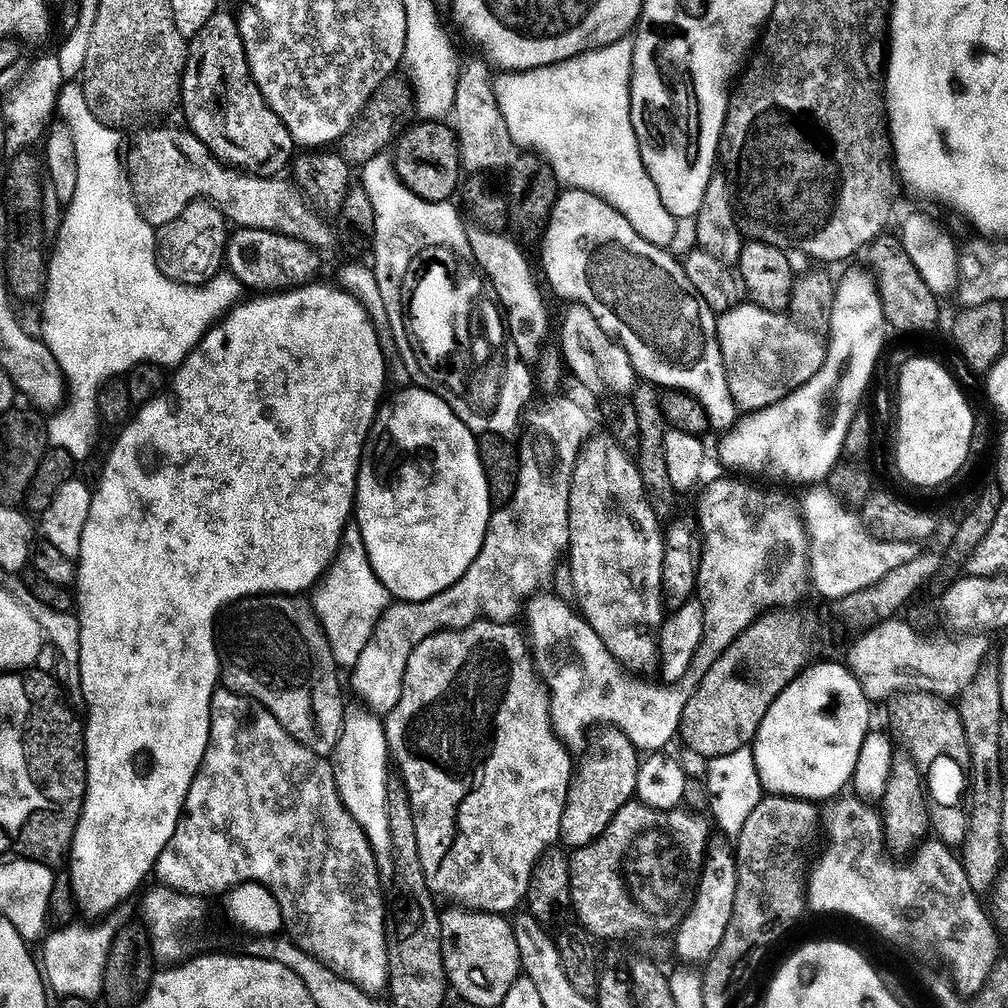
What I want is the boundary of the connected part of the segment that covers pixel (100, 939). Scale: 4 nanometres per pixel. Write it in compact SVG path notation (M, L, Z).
M132 902L121 904L113 912L108 913L103 922L95 923L98 924L95 927L90 924L72 924L69 928L58 929L56 933L53 931L43 941L42 975L47 987L53 993L57 992L57 997L77 996L88 1002L91 1001L91 996L105 991L105 972L111 947L114 946L117 934L137 917L138 908L134 905Z

